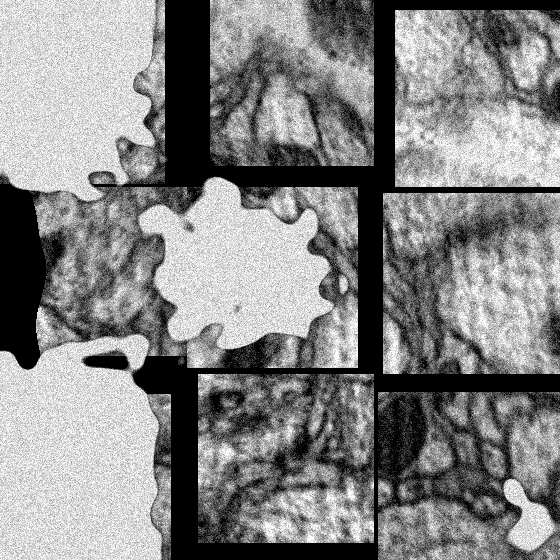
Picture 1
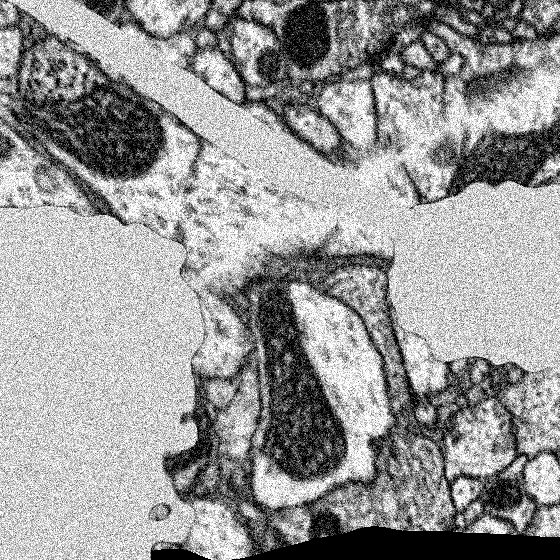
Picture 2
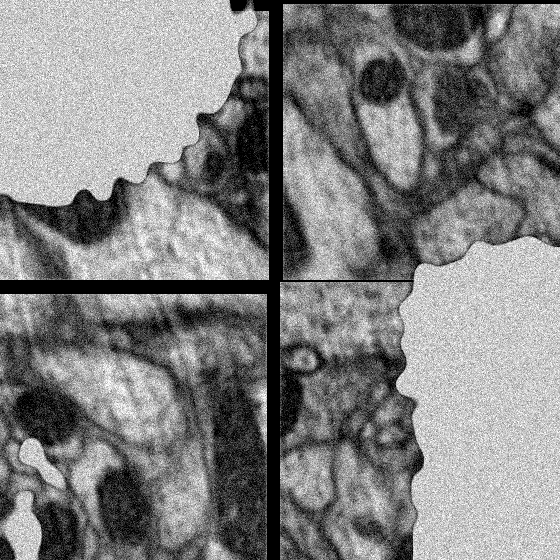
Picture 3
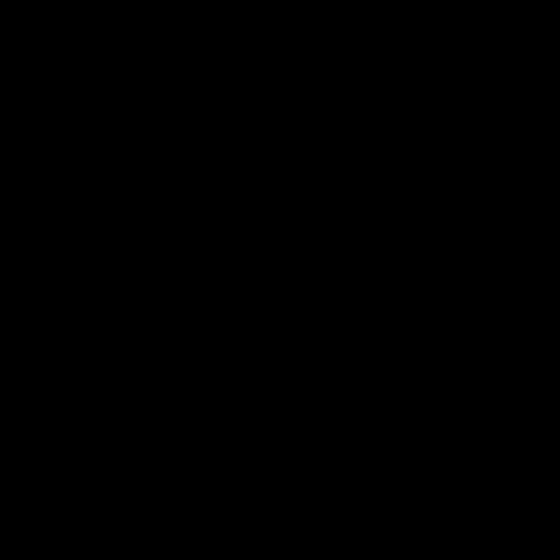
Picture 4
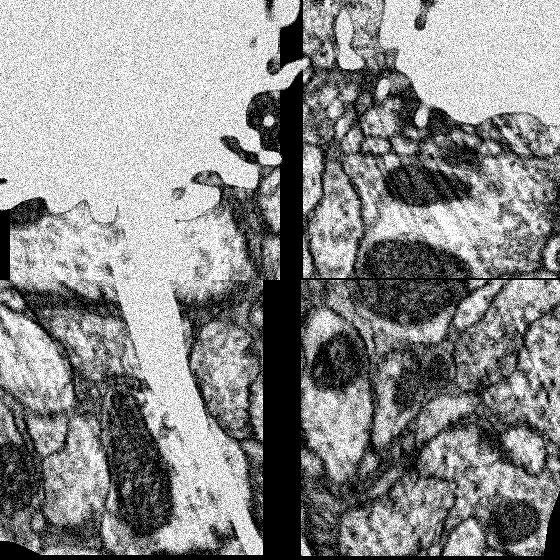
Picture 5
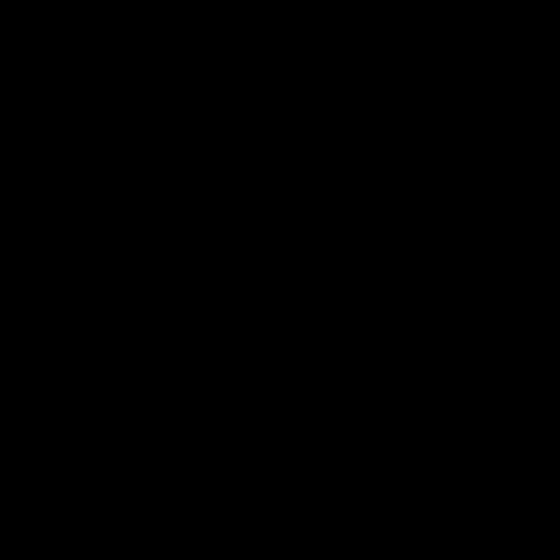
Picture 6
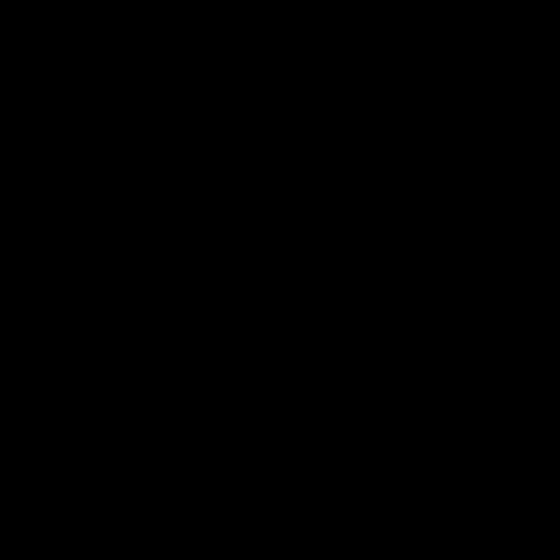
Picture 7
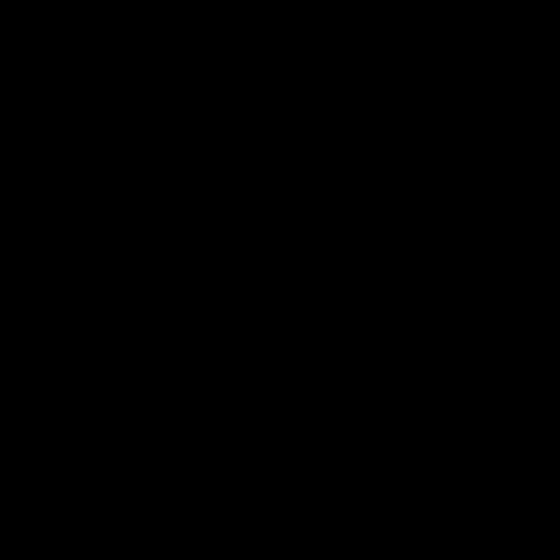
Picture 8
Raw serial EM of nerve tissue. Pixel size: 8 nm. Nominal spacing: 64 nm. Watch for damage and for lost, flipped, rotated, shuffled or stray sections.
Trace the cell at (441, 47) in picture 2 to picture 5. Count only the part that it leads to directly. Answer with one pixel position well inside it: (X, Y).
(403, 145)

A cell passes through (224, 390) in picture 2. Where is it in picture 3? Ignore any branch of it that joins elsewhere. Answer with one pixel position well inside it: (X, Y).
(154, 466)

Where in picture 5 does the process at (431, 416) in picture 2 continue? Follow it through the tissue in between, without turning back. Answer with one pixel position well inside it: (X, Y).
(307, 460)

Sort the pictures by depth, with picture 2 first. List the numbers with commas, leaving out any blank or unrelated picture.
2, 3, 5, 1

